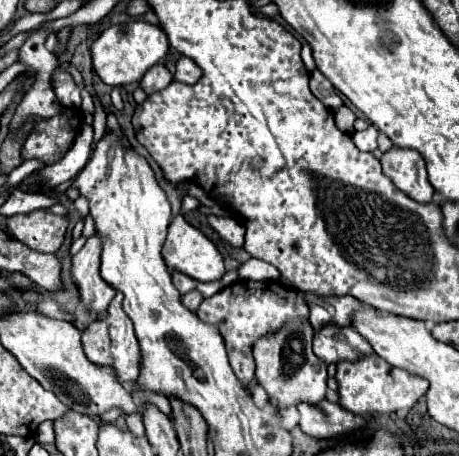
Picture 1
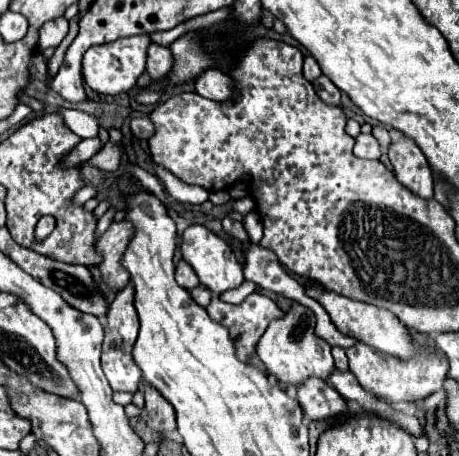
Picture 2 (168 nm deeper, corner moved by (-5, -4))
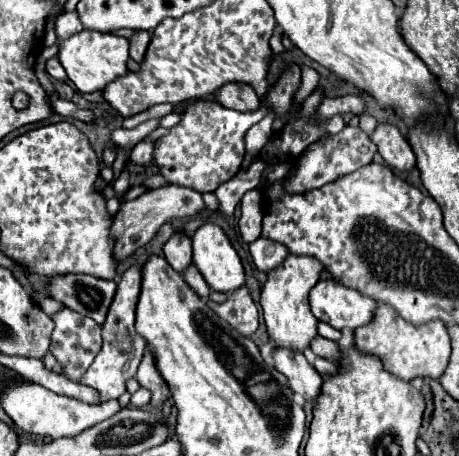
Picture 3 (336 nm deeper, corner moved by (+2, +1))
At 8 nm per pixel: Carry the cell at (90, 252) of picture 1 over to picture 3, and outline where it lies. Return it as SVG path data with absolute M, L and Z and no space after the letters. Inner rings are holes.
M168 184L164 188L156 188L156 190L148 190L144 192L140 198L136 200L128 200L120 206L118 214L114 216L114 226L112 226L112 234L116 236L116 248L114 254L118 260L128 258L136 248L144 246L150 242L150 238L158 232L158 228L166 222L170 222L172 218L188 218L194 216L198 212L202 212L206 208L202 194L192 190L192 188L184 188L178 184Z

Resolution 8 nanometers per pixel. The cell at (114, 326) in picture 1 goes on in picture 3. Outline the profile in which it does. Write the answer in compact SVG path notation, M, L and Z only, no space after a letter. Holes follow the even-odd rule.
M136 266L128 268L122 274L114 302L108 312L108 318L102 326L102 338L104 338L102 350L96 356L96 360L92 362L92 366L86 370L86 374L80 378L80 384L90 386L98 392L100 402L120 398L126 392L126 380L136 376L138 364L140 364L144 350L146 350L146 340L134 330L134 310L136 310L138 296L140 296L140 280L142 280L142 272Z

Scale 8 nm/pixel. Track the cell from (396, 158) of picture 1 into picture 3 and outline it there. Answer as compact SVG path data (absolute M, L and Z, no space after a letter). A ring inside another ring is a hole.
M388 122L378 124L376 130L370 134L370 138L374 140L380 156L388 166L398 168L402 172L416 168L416 156L396 126Z

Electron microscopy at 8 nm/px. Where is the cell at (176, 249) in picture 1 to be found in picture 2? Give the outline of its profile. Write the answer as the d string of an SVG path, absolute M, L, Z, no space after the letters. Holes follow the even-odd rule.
M191 225L183 231L181 235L181 245L179 245L179 251L181 251L181 257L183 261L187 261L193 271L197 273L199 281L209 289L213 291L215 295L221 295L223 291L227 289L233 289L233 287L239 287L243 283L243 271L241 271L241 263L237 261L235 253L231 251L231 247L221 239L217 237L215 233L211 233L209 229L205 229L203 225Z

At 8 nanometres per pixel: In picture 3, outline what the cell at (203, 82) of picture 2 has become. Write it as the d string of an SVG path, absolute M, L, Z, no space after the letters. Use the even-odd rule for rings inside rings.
M226 84L214 98L222 106L238 112L254 112L260 108L260 100L248 84Z

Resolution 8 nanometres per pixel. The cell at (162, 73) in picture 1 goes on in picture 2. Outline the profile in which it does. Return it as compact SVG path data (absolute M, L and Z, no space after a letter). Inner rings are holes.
M153 43L149 49L149 57L147 57L147 73L157 83L169 71L171 71L171 51L167 47L159 47Z

